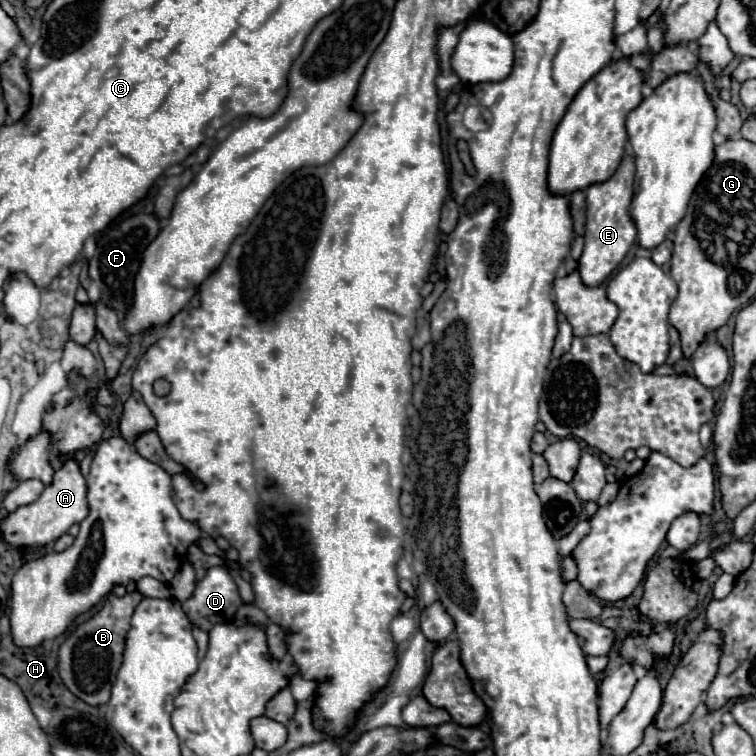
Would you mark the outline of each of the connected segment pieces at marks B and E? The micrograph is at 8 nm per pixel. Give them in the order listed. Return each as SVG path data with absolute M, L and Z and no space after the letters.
M138 590L126 592L126 596L122 598L110 592L102 602L102 608L96 612L96 616L76 626L58 650L58 674L62 682L74 696L78 696L90 706L106 704L110 698L110 690L116 680L118 668L122 666L122 654L126 644L126 632L130 630L130 618L140 600L142 594Z
M626 156L618 170L606 182L588 186L586 192L586 232L584 232L584 252L578 260L578 272L586 286L602 286L616 266L624 260L626 252L636 240L636 226L628 214L628 206L634 196L634 158Z

